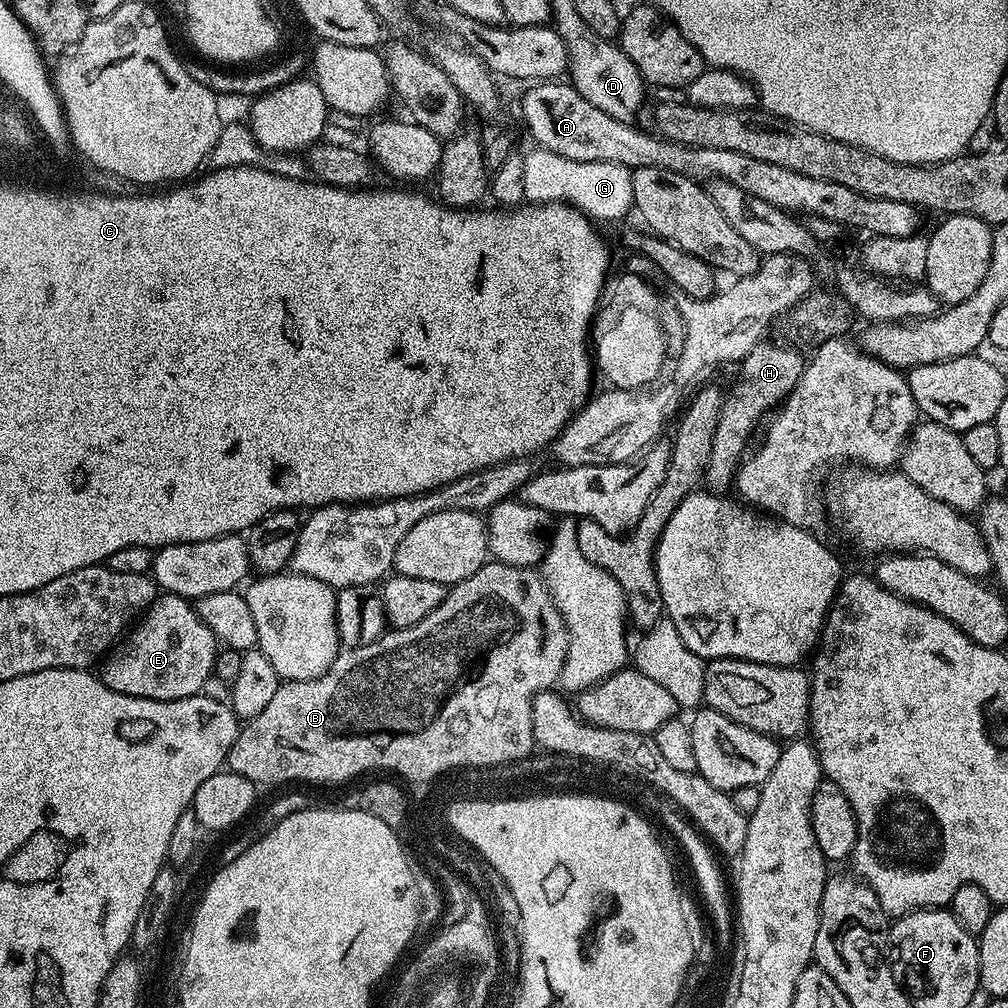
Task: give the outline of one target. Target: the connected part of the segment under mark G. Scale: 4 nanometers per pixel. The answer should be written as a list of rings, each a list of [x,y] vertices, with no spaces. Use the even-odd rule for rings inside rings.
[[[539,146],[523,153],[524,200],[529,205],[541,202],[567,202],[583,210],[593,221],[620,220],[633,211],[632,169],[610,162],[574,162]]]

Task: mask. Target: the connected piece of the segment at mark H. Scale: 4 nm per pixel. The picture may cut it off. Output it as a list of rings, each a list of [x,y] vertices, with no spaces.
[[[761,342],[754,346],[754,350],[750,350],[750,354],[739,361],[740,381],[732,389],[727,389],[718,426],[714,426],[714,444],[710,446],[708,469],[704,471],[704,478],[707,487],[717,494],[727,493],[727,488],[733,487],[737,469],[749,451],[758,429],[765,423],[769,413],[784,403],[784,399],[794,390],[794,386],[800,381],[800,375],[804,373],[806,356],[800,353],[803,351],[799,347],[788,342],[768,343]]]

